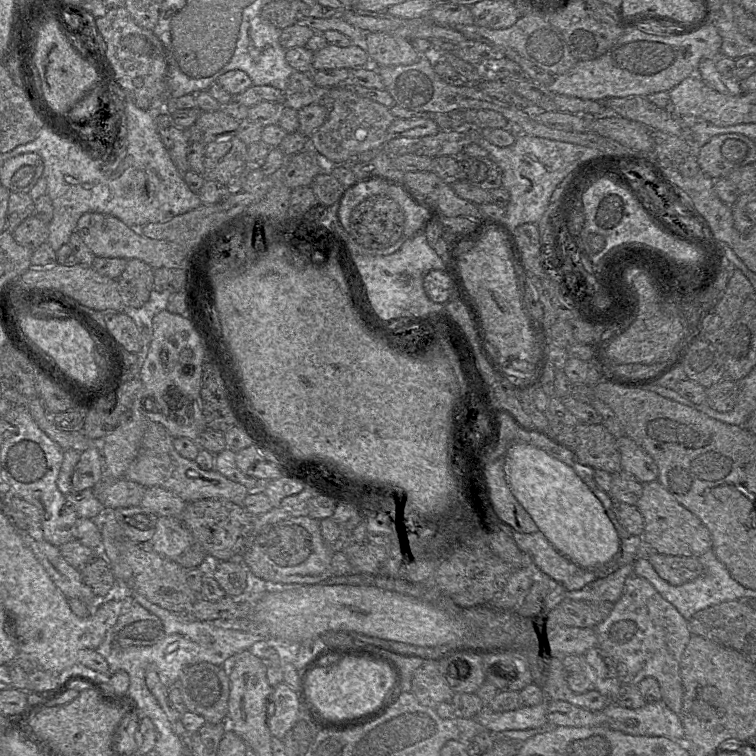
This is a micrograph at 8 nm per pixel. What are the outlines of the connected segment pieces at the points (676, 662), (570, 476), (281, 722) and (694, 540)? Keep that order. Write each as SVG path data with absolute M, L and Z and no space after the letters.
M632 573L625 581L621 598L609 615L593 628L598 647L612 660L623 685L637 685L646 677L655 678L661 688L662 700L680 715L684 689L680 676L682 654L692 636L681 613L646 579Z
M517 442L505 453L504 473L514 497L561 554L582 568L612 568L620 551L619 535L601 501L572 467L537 447Z
M284 682L273 688L267 708L267 725L273 737L282 739L299 714L295 690Z
M658 481L643 483L642 496L636 507L644 518L642 539L650 551L670 556L700 557L712 550L713 541L708 528L696 515L678 503Z

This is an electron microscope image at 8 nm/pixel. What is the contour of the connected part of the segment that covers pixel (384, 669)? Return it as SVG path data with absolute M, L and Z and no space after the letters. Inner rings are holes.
M348 657L329 668L315 669L308 677L307 694L326 722L353 721L374 710L390 688L393 674L388 665L367 658Z

